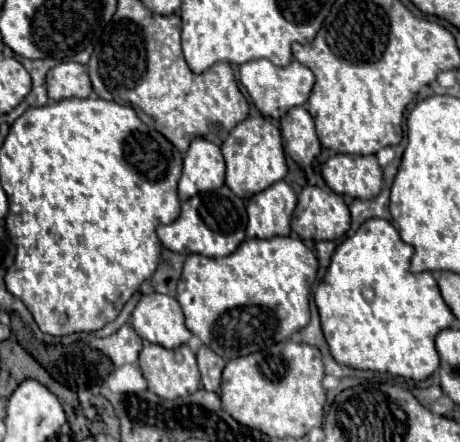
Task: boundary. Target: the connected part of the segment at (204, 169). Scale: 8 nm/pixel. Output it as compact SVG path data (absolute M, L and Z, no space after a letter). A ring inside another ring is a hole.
M194 139L183 160L182 175L178 182L181 202L224 185L226 165L218 145L206 139Z

